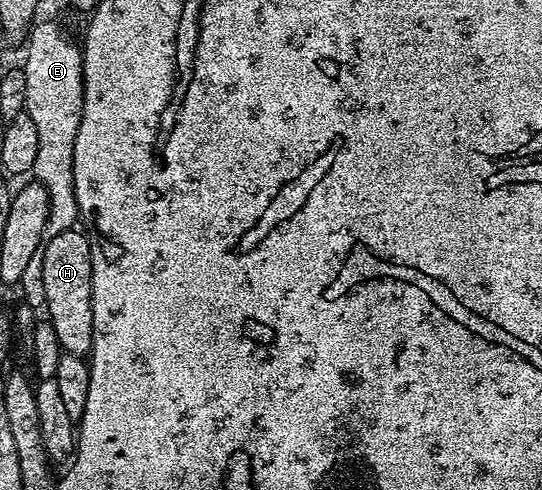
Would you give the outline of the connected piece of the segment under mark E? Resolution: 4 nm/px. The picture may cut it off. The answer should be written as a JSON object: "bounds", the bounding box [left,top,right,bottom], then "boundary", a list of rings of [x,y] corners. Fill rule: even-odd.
{"bounds":[22,20,84,241],"boundary":[[[42,20],[33,23],[28,33],[28,53],[22,67],[26,74],[24,112],[38,130],[38,158],[34,158],[31,175],[35,183],[46,186],[50,198],[50,214],[44,231],[47,241],[76,228],[81,219],[74,194],[74,140],[78,138],[78,126],[84,117],[84,57],[79,43],[71,44],[54,21]]]}

